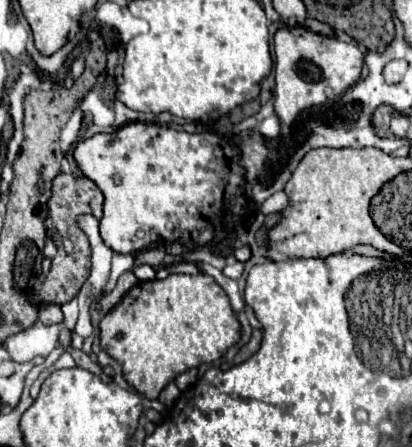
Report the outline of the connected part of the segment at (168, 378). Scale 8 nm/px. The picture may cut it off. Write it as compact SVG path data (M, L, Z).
M198 272L196 276L188 274L170 274L164 280L138 282L130 288L122 300L102 318L100 322L100 346L112 358L122 364L124 378L132 384L140 394L154 400L160 390L172 382L178 374L188 368L196 368L204 362L218 360L230 346L240 340L240 322L230 308L226 292L214 282L212 276Z

